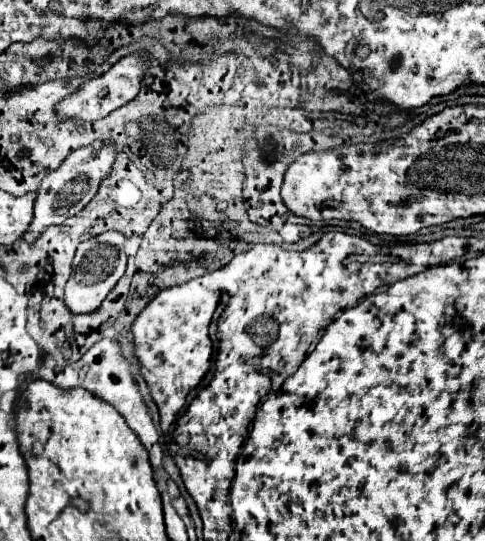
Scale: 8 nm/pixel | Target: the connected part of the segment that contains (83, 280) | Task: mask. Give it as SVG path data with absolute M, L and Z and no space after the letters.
M105 231L101 235L95 235L83 241L77 247L75 261L73 261L73 273L65 285L65 305L73 313L93 313L95 309L99 309L107 293L117 285L127 265L125 241L127 237L121 231Z

